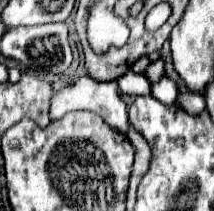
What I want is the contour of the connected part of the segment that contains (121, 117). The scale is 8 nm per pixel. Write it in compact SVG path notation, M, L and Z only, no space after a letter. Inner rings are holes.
M82 76L76 84L62 88L52 98L50 116L52 120L62 118L66 112L88 110L106 120L108 126L114 126L118 132L126 132L128 110L124 100L118 94L118 82L94 82L90 76Z

